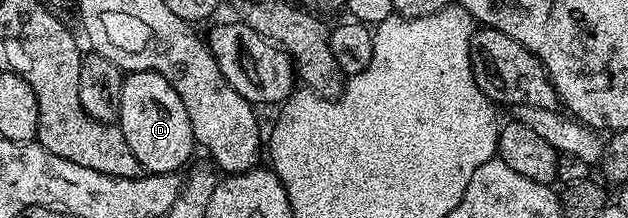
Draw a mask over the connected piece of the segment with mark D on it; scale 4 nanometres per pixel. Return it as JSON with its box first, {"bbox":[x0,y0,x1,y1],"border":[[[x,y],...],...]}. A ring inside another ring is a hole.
{"bbox":[117,73,196,173],"border":[[[132,73],[123,80],[117,124],[146,173],[178,173],[196,150],[188,111],[168,79],[158,73]]]}

